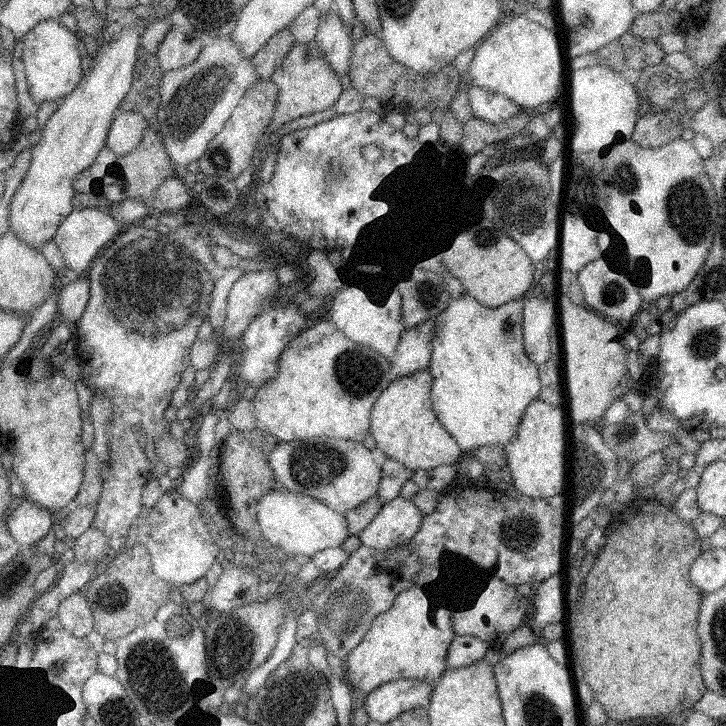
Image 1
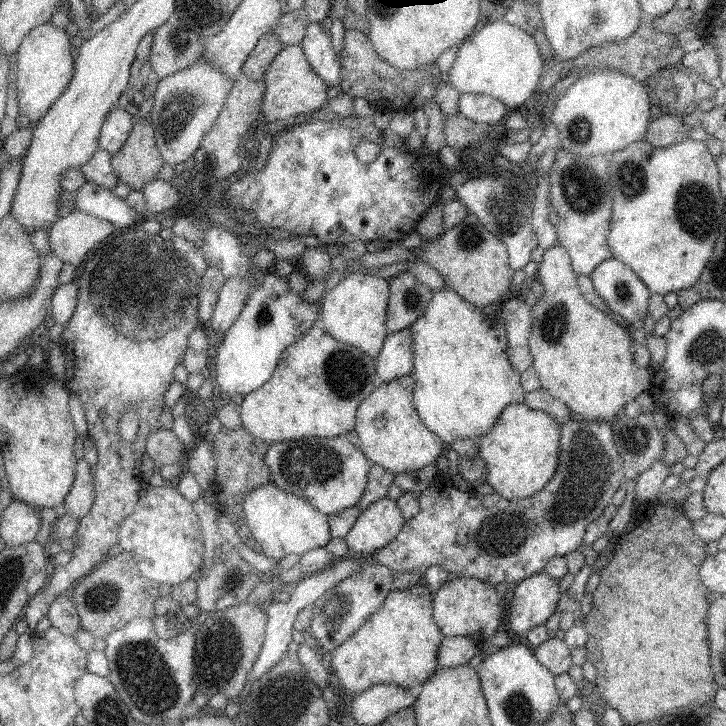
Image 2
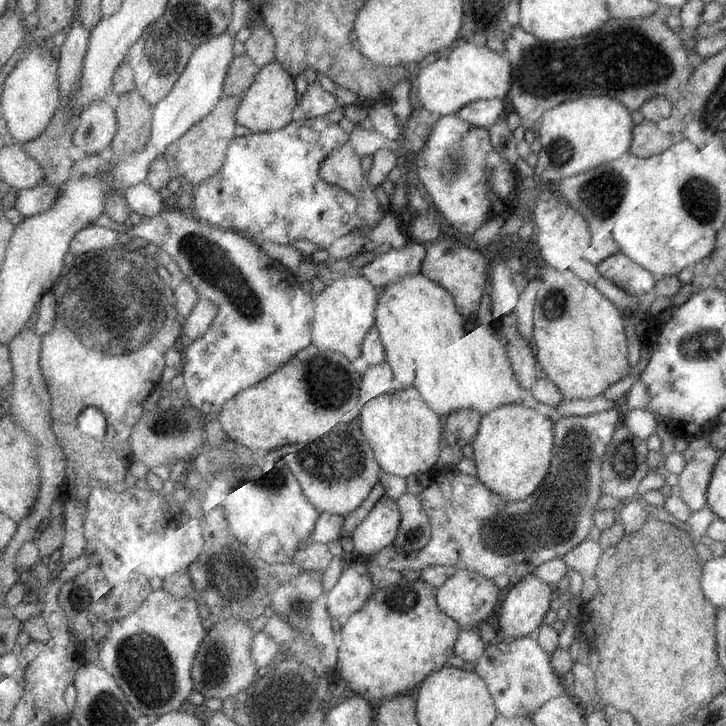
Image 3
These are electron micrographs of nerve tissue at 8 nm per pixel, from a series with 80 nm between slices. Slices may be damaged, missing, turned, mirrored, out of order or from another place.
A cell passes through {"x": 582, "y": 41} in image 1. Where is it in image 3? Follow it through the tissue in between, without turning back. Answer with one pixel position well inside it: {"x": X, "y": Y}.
{"x": 556, "y": 12}

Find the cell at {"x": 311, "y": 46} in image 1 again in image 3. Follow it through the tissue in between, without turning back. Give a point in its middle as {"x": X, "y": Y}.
{"x": 268, "y": 106}

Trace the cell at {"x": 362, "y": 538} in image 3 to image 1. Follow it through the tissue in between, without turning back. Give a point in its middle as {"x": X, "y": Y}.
{"x": 396, "y": 526}

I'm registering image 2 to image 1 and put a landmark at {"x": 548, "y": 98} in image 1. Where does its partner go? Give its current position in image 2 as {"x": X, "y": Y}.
{"x": 530, "y": 99}

